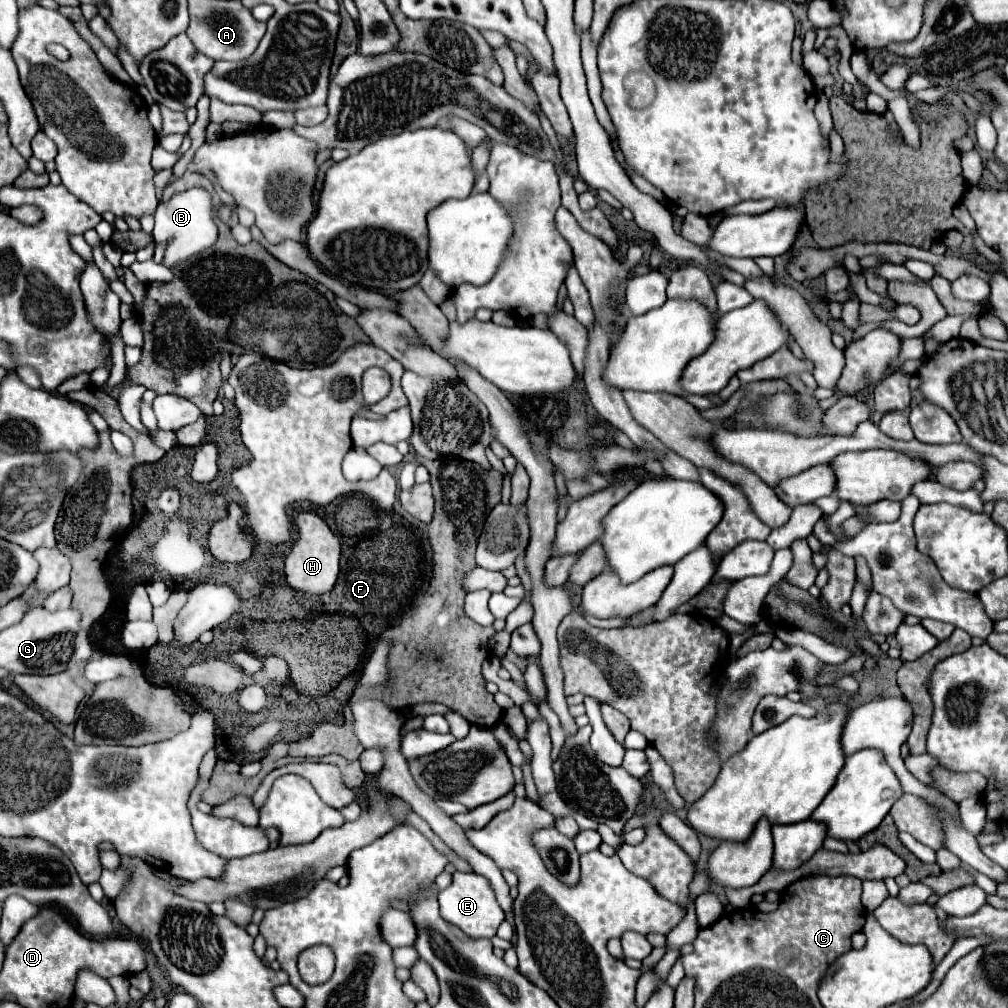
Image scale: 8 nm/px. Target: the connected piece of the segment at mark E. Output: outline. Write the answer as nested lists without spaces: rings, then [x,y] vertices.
[[[456,871],[452,885],[448,889],[440,891],[438,901],[440,901],[442,917],[448,923],[460,927],[472,939],[492,939],[496,935],[498,925],[504,921],[504,913],[502,913],[500,905],[496,903],[490,883],[476,873],[458,873]]]

